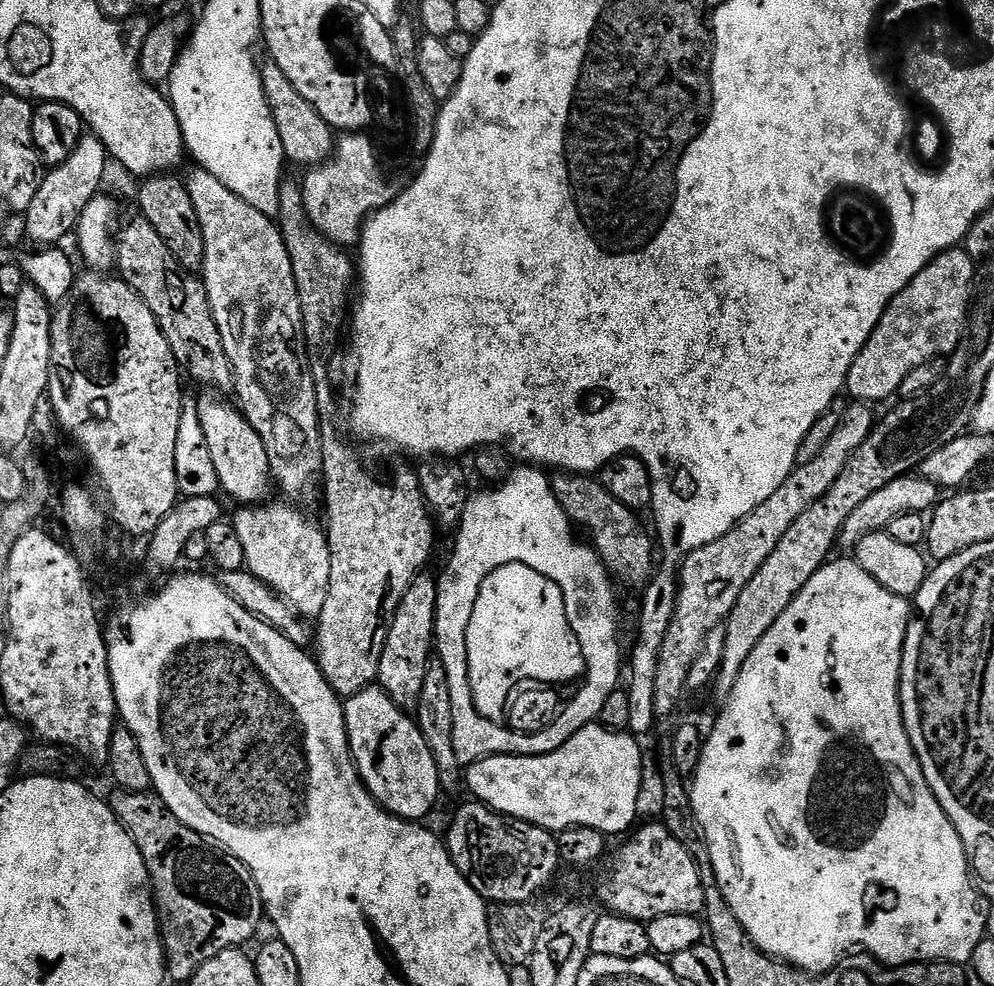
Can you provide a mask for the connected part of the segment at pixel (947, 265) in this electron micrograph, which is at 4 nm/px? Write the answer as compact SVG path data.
M957 246L950 248L946 252L941 252L940 255L935 256L926 267L913 278L908 285L903 288L897 296L888 304L888 309L884 312L882 318L878 322L878 326L870 334L870 338L866 342L866 346L862 346L862 350L854 358L854 362L848 371L848 383L846 385L847 395L852 395L851 399L856 402L873 402L872 400L888 400L893 395L894 397L899 393L902 382L906 382L906 374L910 374L910 370L914 370L914 366L922 366L922 362L930 362L937 358L951 357L952 353L957 348L961 347L962 341L966 336L966 325L970 320L970 309L974 304L974 289L978 284L978 264L968 255L963 247Z

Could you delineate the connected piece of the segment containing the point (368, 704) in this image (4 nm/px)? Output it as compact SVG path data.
M369 686L358 694L347 697L344 704L344 725L348 731L348 744L352 748L352 758L360 772L360 778L368 787L368 793L374 797L381 808L402 820L423 821L423 816L432 812L436 799L440 796L440 768L436 765L436 756L428 745L429 737L422 731L419 723L412 720L407 711L396 705L388 693L379 686Z

